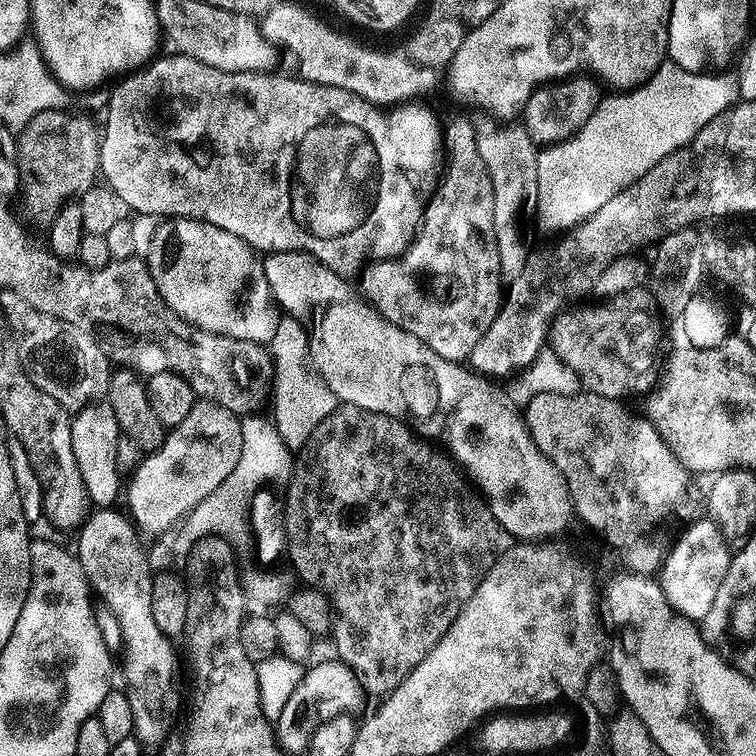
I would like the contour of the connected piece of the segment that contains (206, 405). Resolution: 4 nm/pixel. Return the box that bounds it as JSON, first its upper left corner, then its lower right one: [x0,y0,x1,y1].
[127,399,242,533]

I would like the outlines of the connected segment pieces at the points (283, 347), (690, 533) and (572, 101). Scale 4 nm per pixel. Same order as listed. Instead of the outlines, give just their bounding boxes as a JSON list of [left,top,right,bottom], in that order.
[[270,314,338,450],[658,518,734,622],[522,74,601,146]]

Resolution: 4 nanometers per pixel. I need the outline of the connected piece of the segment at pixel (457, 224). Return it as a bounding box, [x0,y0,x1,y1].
[358,120,502,362]

